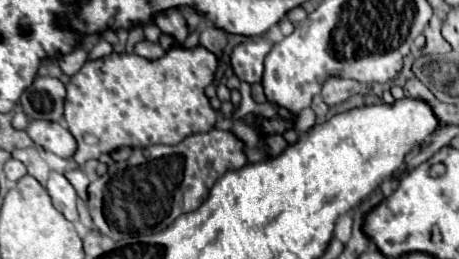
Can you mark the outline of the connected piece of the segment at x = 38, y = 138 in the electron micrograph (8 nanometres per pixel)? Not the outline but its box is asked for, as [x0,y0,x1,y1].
[25,121,75,157]

